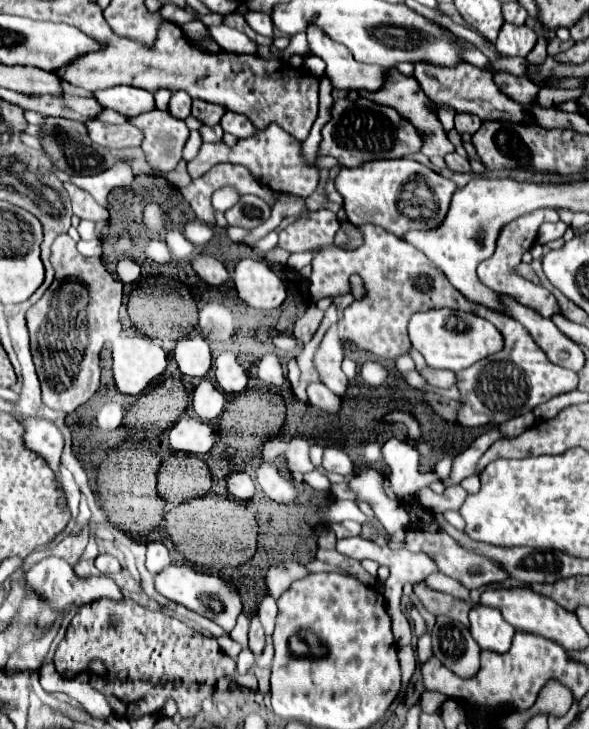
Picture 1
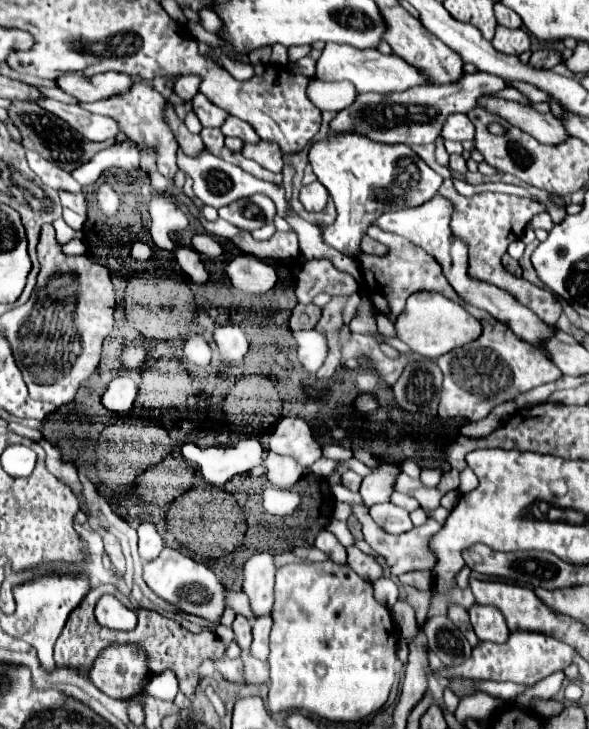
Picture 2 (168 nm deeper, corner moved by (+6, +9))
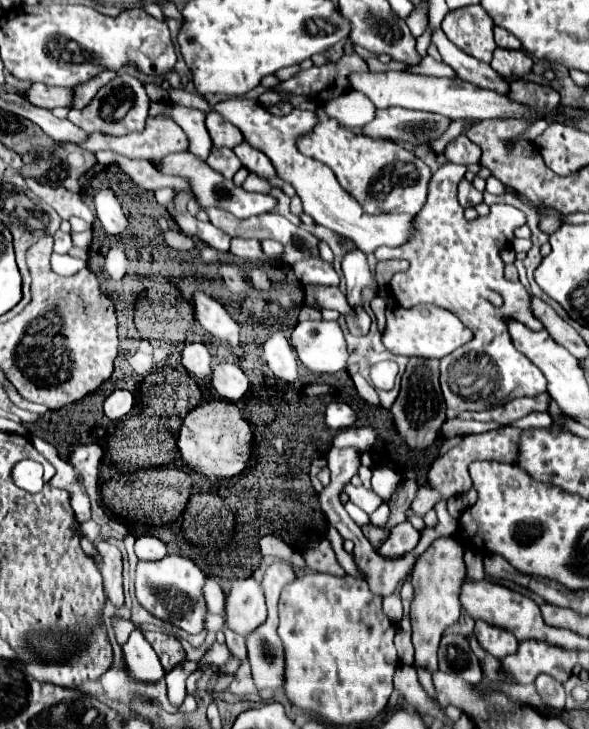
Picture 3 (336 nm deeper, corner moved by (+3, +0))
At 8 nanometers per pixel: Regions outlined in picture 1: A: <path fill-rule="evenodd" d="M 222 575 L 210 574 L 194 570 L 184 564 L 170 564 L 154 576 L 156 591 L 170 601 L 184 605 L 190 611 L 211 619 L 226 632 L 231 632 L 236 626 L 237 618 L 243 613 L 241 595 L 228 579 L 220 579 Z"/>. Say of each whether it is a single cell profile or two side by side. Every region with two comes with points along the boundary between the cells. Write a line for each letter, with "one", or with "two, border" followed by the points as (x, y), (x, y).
A: one

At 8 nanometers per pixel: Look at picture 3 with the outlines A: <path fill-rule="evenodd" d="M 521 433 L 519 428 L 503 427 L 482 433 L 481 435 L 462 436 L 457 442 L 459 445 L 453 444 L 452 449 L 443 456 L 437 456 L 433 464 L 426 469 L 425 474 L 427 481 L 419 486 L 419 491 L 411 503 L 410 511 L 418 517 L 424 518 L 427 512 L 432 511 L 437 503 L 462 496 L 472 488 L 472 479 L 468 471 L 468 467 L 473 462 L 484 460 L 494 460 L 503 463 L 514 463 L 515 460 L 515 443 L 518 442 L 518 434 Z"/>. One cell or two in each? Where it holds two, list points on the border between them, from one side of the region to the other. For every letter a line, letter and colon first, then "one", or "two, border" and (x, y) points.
A: one

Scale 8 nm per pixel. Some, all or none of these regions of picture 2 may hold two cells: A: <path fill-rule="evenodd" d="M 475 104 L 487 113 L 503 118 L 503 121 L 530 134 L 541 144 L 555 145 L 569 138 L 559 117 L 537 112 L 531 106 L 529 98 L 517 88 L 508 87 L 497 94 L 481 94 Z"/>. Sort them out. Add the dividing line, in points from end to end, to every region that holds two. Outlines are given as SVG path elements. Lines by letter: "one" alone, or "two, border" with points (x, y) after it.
A: two, border (496, 94), (513, 100), (530, 105)

